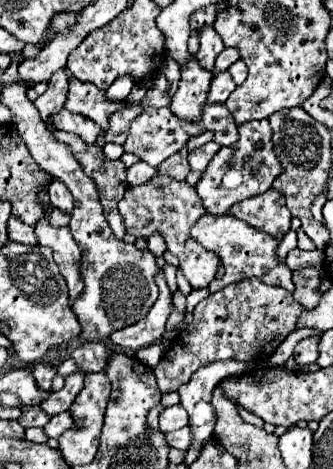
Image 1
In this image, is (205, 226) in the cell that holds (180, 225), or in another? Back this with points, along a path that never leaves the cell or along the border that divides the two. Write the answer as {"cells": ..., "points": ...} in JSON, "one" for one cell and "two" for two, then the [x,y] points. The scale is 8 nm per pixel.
{"cells":"two","points":[[205,214],[191,228],[190,235],[205,250],[213,251],[213,254],[220,258],[221,264]]}

